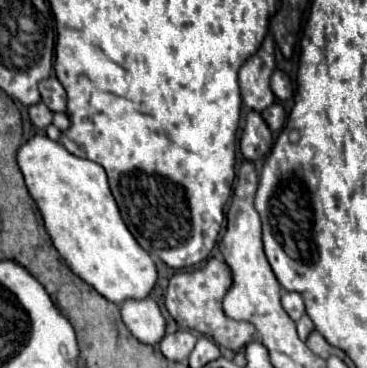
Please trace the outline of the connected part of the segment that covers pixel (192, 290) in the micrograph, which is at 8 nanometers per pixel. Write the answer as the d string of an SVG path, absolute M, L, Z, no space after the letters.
M210 258L204 268L192 270L192 272L176 272L170 278L166 296L164 296L164 306L170 312L170 316L176 320L178 326L196 330L208 338L212 338L216 344L222 344L234 352L244 348L254 334L254 326L250 322L236 322L228 318L222 312L222 298L228 292L232 284L232 272L226 262Z

